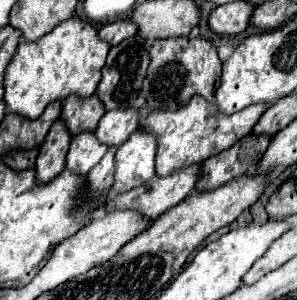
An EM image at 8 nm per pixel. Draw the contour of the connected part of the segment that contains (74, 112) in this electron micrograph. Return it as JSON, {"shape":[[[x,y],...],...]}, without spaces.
{"shape":[[[96,94],[88,96],[88,100],[80,100],[80,96],[68,96],[68,100],[64,100],[60,120],[64,120],[70,134],[76,136],[86,130],[96,130],[96,124],[104,112],[104,104],[100,104]]]}

